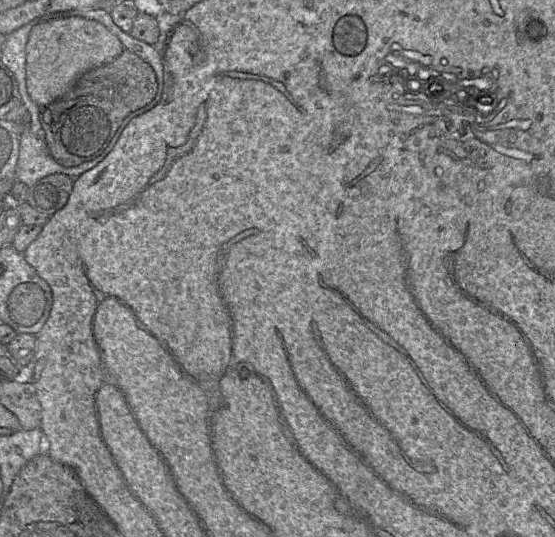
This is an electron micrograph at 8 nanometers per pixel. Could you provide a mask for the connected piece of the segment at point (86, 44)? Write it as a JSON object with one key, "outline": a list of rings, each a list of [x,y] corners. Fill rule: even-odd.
{"outline":[[[69,17],[37,24],[26,45],[27,91],[39,107],[48,106],[68,95],[84,73],[113,61],[124,50],[118,37],[94,20]]]}

